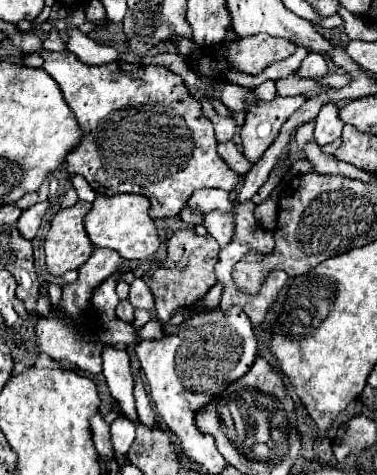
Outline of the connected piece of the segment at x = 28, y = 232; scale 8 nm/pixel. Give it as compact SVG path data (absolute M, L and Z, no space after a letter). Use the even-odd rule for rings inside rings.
M48 200L40 202L40 204L36 204L36 206L28 208L28 210L22 210L22 216L18 218L16 226L18 226L18 230L20 230L20 234L24 238L28 238L28 240L34 238L36 230L40 228L40 222L42 222L42 216L44 216L46 208L48 208Z

